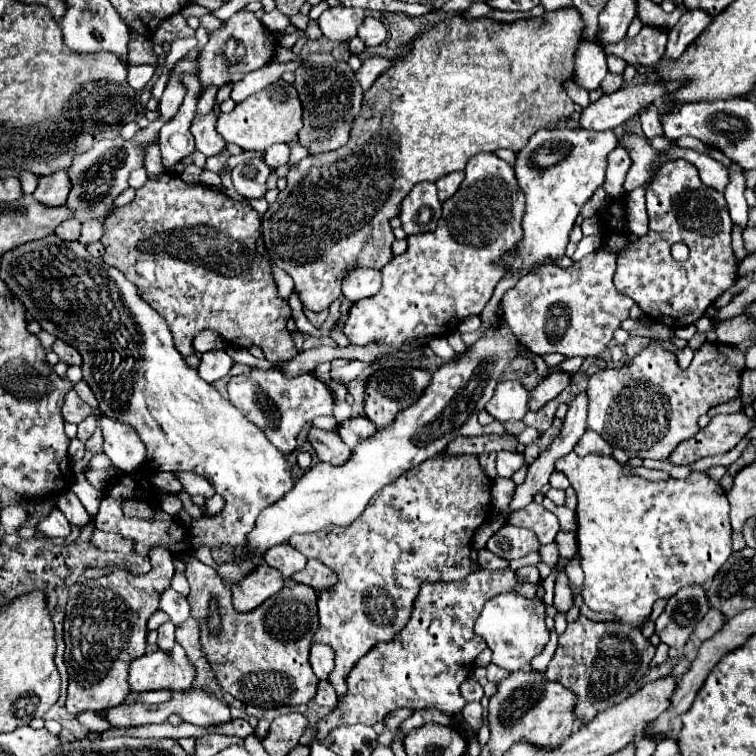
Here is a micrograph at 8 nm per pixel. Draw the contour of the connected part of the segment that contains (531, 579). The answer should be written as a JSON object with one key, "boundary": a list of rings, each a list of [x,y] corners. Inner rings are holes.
{"boundary":[[[520,567],[516,571],[516,575],[518,575],[520,581],[528,581],[528,583],[538,583],[538,579],[540,579],[536,567]]]}

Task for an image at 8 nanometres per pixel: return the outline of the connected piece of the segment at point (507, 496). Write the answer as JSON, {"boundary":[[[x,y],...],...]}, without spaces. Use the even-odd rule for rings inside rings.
{"boundary":[[[496,477],[492,485],[492,505],[498,509],[506,509],[516,491],[516,483],[512,479]]]}

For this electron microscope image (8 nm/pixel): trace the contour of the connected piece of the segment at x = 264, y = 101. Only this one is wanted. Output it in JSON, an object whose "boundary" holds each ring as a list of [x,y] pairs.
{"boundary":[[[284,79],[276,81],[274,85],[262,89],[260,93],[250,95],[242,103],[236,105],[232,113],[222,113],[218,117],[216,129],[224,137],[226,143],[234,143],[244,151],[266,151],[276,143],[294,143],[298,141],[298,133],[302,123],[304,107],[300,103],[300,95],[294,85],[286,83]]]}

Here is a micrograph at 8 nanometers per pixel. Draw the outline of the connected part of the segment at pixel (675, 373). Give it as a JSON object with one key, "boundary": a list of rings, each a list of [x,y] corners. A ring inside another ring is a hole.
{"boundary":[[[704,343],[694,351],[690,367],[684,371],[678,367],[676,355],[658,345],[646,347],[628,367],[600,369],[588,381],[588,429],[596,431],[606,443],[622,449],[630,457],[640,459],[668,459],[674,447],[694,437],[700,427],[698,419],[708,413],[710,407],[730,401],[740,391],[740,373],[744,371],[744,353],[736,345]]]}

